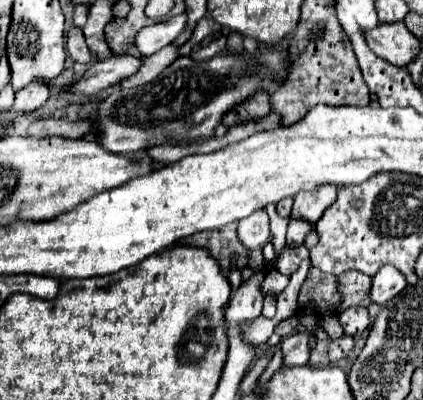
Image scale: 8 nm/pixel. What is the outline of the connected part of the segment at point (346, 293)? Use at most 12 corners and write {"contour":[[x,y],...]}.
{"contour":[[360,272],[338,276],[342,304],[370,306],[370,278]]}

